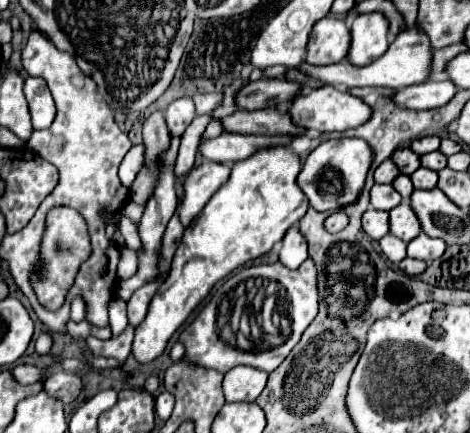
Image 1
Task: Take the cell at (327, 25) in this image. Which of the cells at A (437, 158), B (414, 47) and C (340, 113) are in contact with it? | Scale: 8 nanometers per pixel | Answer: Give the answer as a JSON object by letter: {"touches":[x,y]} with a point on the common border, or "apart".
{"A":"apart","B":{"touches":[324,64]},"C":"apart"}

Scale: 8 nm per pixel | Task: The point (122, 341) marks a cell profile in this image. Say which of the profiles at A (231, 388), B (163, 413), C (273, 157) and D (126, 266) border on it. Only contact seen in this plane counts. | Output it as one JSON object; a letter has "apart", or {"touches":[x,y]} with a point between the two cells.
{"A":"apart","B":"apart","C":{"touches":[133,340]},"D":"apart"}

